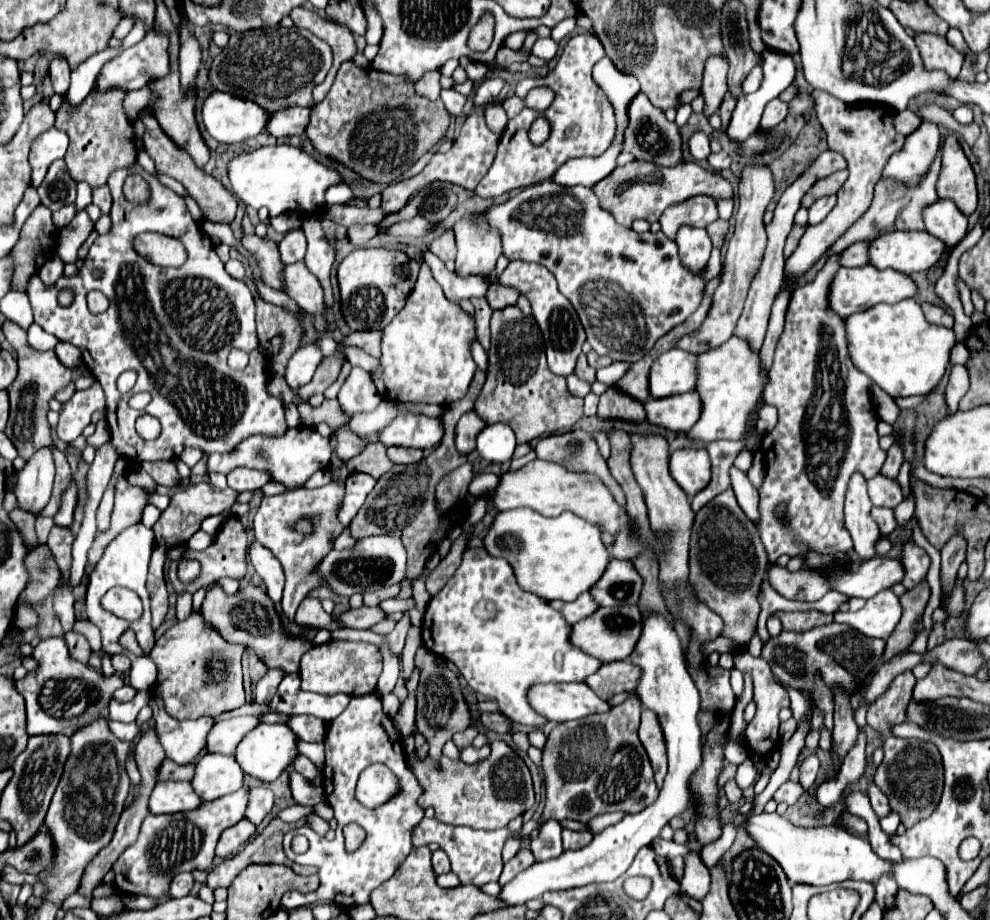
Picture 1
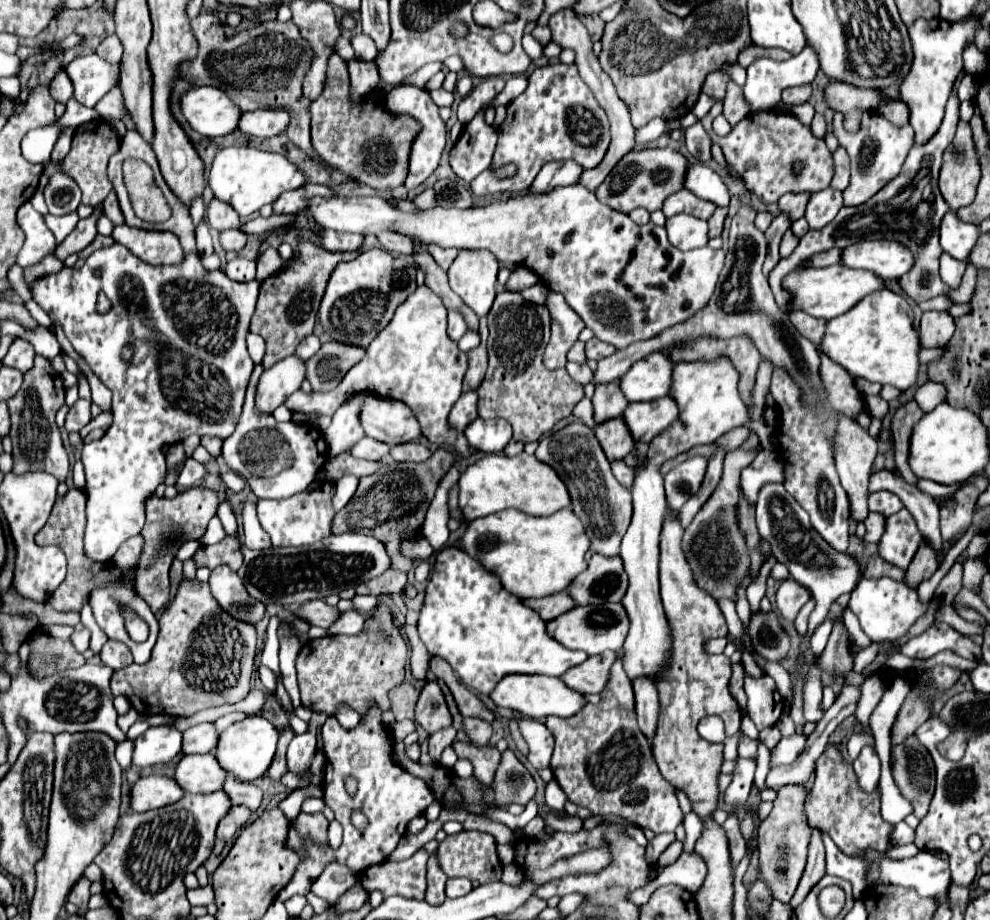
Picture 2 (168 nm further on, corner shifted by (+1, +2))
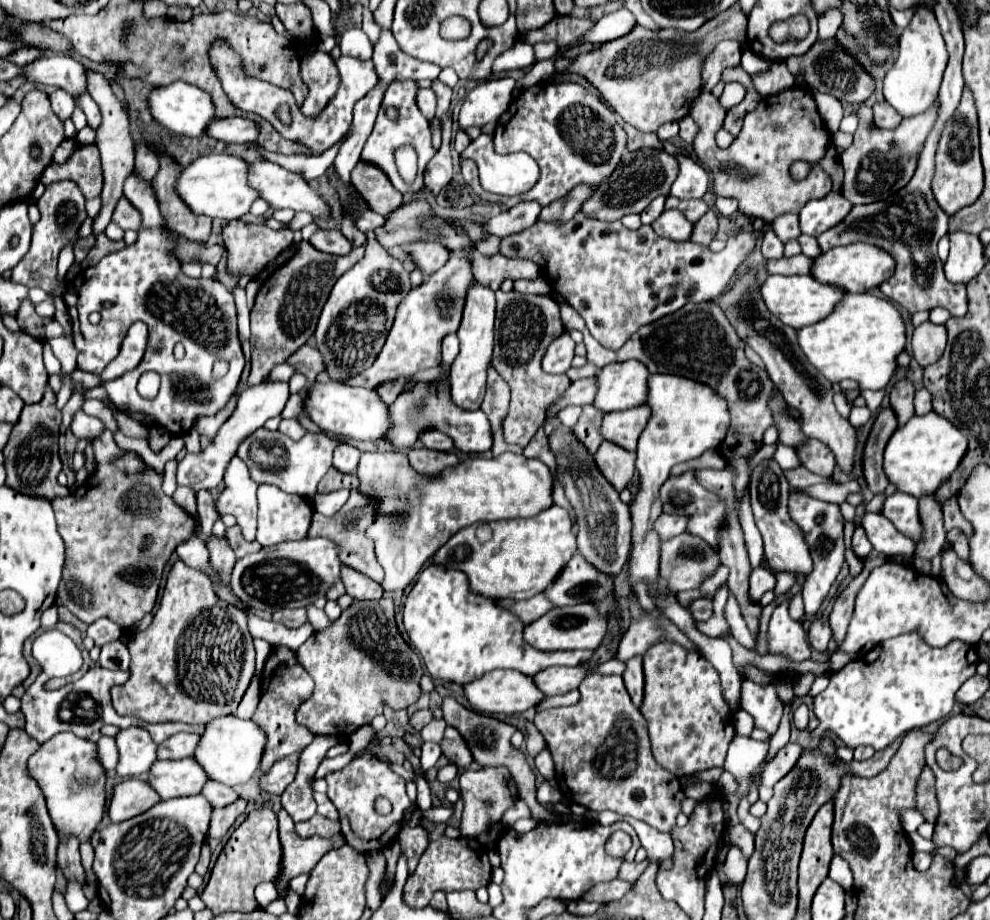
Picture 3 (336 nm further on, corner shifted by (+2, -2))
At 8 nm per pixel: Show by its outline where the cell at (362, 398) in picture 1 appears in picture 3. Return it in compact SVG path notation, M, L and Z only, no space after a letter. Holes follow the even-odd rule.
M341 443L333 453L333 467L341 473L355 473L357 463L359 463L359 455L361 455L361 451L357 447Z

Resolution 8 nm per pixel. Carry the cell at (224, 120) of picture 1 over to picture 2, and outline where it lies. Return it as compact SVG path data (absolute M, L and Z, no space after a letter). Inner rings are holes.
M210 85L192 87L182 97L182 111L194 131L206 137L224 137L238 129L238 121L242 111L238 105L222 93L222 89L214 89Z

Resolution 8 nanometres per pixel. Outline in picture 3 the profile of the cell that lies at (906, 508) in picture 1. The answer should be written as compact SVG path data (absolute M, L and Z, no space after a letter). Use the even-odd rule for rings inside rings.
M867 513L861 519L861 527L865 529L867 539L871 545L885 555L913 555L913 541L901 535L893 523L889 523L883 515L879 513Z

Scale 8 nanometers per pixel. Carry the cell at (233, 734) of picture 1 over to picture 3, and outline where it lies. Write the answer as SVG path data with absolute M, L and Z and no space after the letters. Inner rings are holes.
M177 733L177 737L169 737L169 741L159 743L157 759L183 759L193 757L193 749L197 747L197 733Z

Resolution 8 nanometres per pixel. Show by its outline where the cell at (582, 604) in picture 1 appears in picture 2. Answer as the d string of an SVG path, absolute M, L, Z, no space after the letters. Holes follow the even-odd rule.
M556 593L556 595L548 595L542 599L524 599L524 603L534 609L544 621L552 621L554 617L560 617L562 613L566 613L568 609L576 607L576 601L572 601L570 593Z

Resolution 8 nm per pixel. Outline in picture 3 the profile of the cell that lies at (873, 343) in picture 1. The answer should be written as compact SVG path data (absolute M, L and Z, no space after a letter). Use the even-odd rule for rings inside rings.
M845 293L829 317L797 329L797 343L817 373L831 383L853 379L861 389L885 389L897 369L895 357L905 347L905 325L891 301L869 293Z

